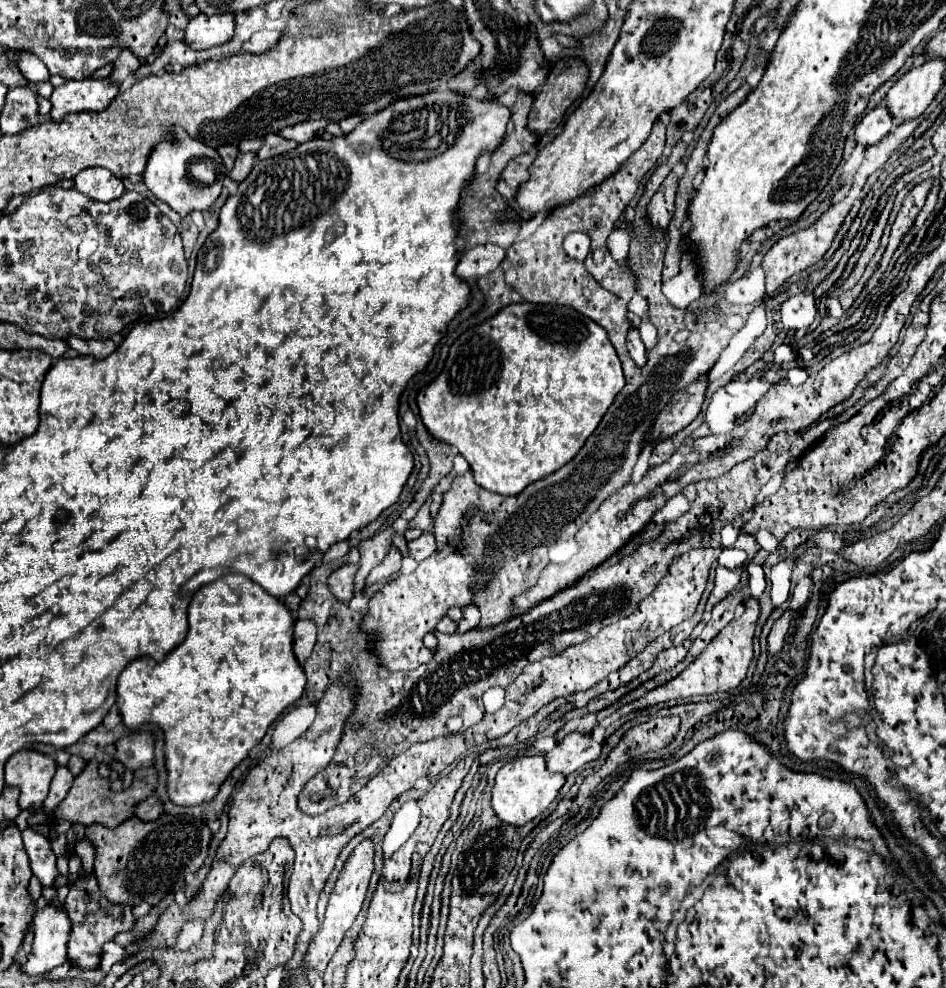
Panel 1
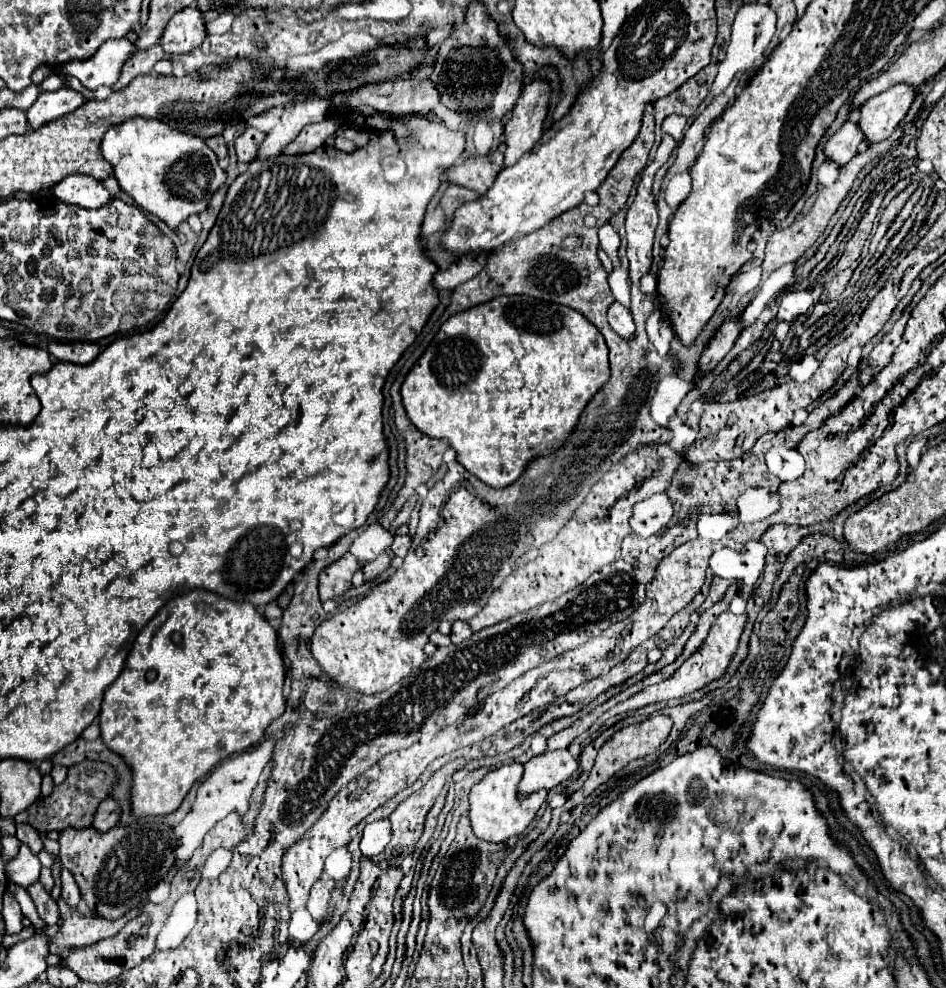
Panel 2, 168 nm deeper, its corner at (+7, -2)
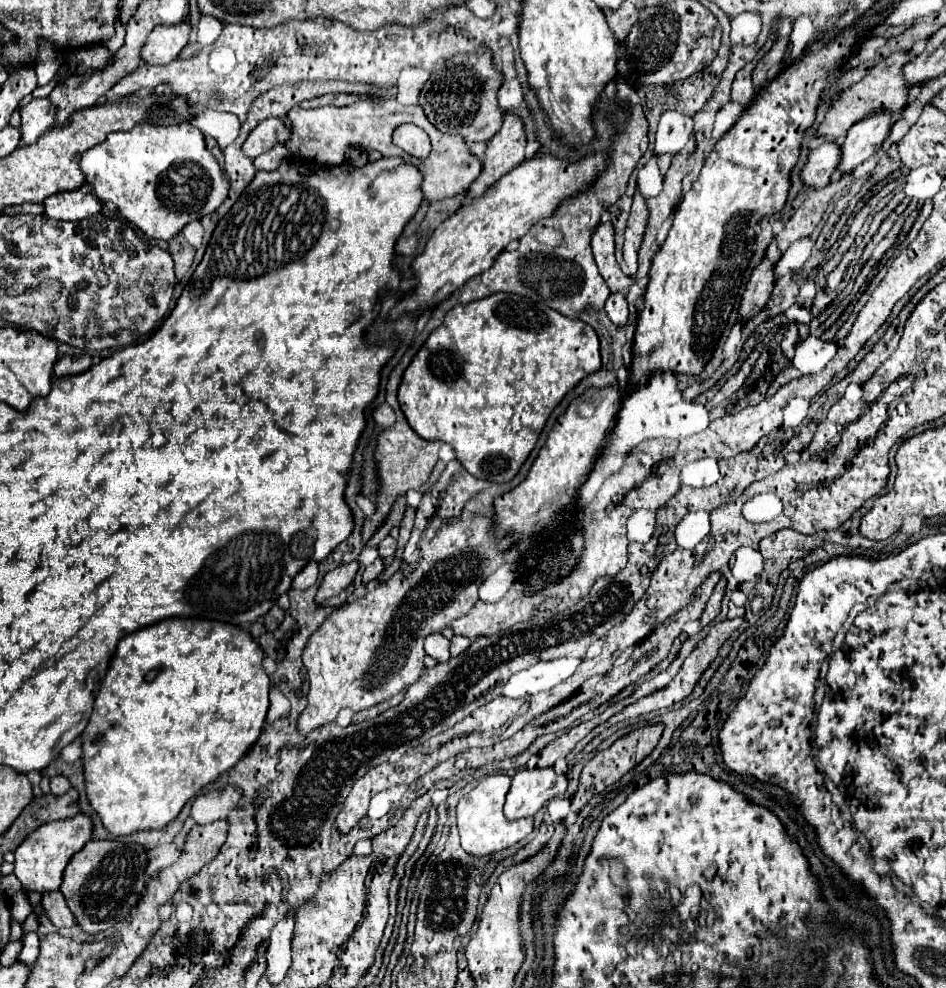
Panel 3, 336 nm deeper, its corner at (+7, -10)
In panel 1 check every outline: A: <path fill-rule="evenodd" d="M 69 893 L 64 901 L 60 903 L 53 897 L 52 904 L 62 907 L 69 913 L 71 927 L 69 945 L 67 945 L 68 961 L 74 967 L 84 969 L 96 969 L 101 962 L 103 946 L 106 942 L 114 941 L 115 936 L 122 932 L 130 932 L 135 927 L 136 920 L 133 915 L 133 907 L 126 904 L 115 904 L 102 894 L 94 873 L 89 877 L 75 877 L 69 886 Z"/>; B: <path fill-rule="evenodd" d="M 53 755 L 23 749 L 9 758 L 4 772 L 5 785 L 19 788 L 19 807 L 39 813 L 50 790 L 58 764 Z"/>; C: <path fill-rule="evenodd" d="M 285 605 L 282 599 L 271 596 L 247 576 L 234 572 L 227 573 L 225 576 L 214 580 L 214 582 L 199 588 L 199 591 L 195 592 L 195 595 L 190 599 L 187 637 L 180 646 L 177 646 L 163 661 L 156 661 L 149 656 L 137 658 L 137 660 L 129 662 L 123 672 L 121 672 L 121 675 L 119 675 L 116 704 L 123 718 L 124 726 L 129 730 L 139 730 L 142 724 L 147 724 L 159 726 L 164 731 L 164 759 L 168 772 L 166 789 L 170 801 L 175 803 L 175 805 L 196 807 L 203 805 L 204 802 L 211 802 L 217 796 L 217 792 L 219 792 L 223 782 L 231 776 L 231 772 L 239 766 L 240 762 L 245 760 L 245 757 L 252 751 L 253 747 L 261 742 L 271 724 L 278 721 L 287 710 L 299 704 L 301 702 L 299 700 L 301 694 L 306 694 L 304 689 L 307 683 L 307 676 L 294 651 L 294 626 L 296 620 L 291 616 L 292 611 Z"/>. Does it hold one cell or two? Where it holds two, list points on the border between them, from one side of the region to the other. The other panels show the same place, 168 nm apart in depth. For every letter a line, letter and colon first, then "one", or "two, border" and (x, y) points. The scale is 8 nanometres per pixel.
A: one
B: one
C: one

